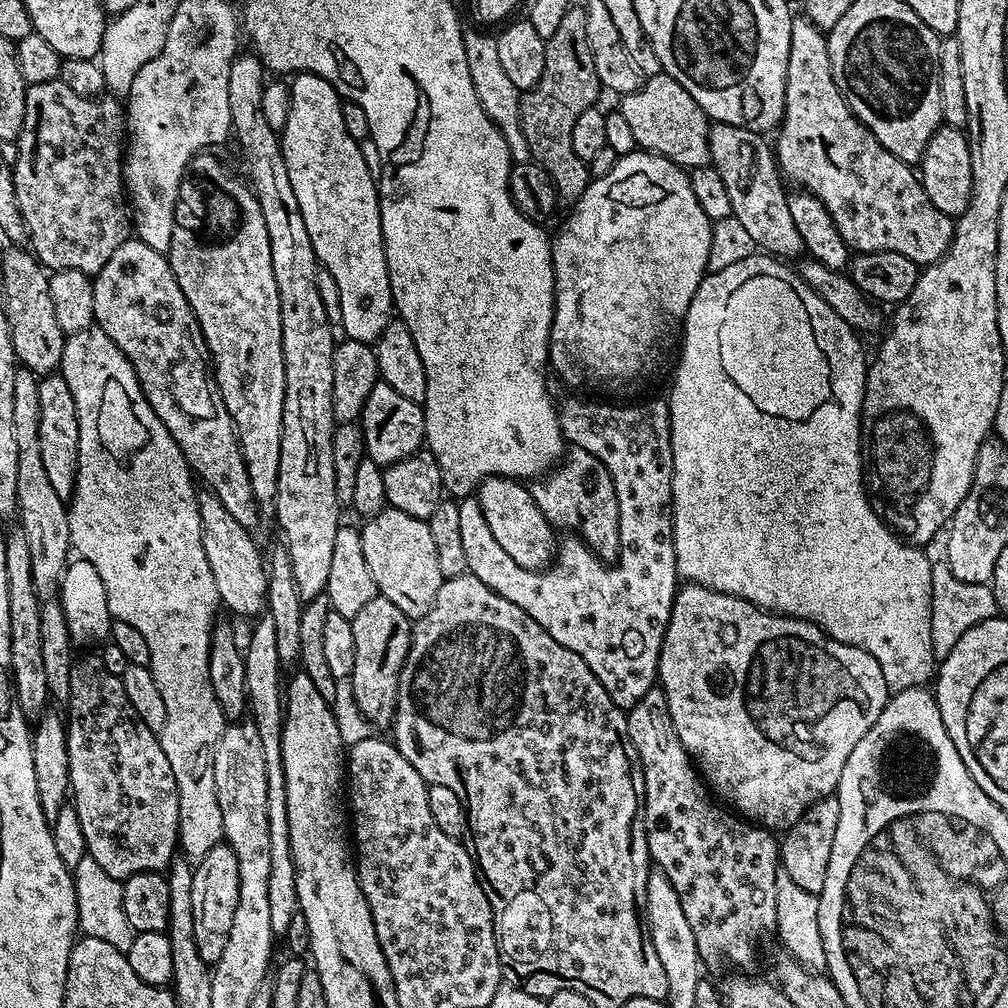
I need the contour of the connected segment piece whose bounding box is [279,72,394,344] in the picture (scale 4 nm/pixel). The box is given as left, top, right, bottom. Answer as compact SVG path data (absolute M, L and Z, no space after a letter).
M297 72L290 80L290 114L286 114L286 126L279 133L280 149L286 162L286 174L290 174L290 186L294 186L294 195L298 198L298 206L302 210L302 218L306 222L306 234L310 234L310 242L314 246L314 254L317 261L330 274L334 274L334 282L338 282L338 295L342 297L342 326L344 336L350 340L357 340L363 344L372 344L380 339L383 332L389 331L394 320L394 305L392 302L392 291L390 290L390 278L388 277L388 267L384 257L384 245L380 238L380 198L378 195L378 184L372 176L370 170L363 161L359 152L359 143L346 130L346 122L342 122L342 97L326 82L326 78L316 76L312 72Z

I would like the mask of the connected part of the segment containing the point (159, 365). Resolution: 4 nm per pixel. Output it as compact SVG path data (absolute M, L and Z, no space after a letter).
M129 238L122 242L122 246L118 246L118 250L114 250L114 254L110 254L110 262L106 262L106 266L102 266L102 270L96 273L92 285L95 327L104 331L132 363L140 389L150 402L154 414L158 414L162 426L170 430L195 479L201 485L204 483L203 487L214 493L218 502L222 502L226 511L236 521L242 522L244 528L255 529L255 524L258 524L258 505L250 486L246 462L240 453L236 428L226 410L226 402L222 402L215 375L210 371L210 357L204 345L204 335L196 315L186 302L186 294L182 294L182 286L178 286L174 278L174 270L170 270L167 255L146 246L146 242L138 238Z

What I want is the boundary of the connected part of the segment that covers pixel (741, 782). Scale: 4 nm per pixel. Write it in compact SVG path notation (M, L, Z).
M691 582L685 583L677 591L676 600L672 603L670 622L666 626L660 651L658 684L664 689L674 730L709 789L743 819L769 830L791 828L794 822L798 822L798 818L802 818L802 814L811 804L821 800L823 796L833 795L839 789L842 766L846 766L846 758L850 758L850 750L854 750L854 746L862 742L866 730L870 730L870 726L878 722L878 714L882 714L890 695L886 678L882 678L882 666L878 666L878 662L873 656L866 654L866 650L838 642L833 636L827 636L818 625L811 624L809 620L796 620L793 616L765 612L748 600L725 592L715 592L706 586Z

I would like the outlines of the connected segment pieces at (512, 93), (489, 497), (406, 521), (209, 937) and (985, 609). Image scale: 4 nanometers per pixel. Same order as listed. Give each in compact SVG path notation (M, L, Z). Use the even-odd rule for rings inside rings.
M465 31L466 62L470 66L470 78L474 78L474 90L478 90L478 102L482 102L488 117L502 130L513 161L522 164L532 160L530 146L526 142L526 134L522 132L520 121L522 92L515 88L513 82L510 82L509 75L506 74L500 55L498 55L496 41L497 37L492 34L487 36L484 32Z
M487 476L476 489L475 499L480 501L480 509L490 526L490 534L498 541L498 546L526 570L535 572L547 569L548 563L556 556L557 529L545 518L542 510L534 502L531 491L524 488L519 479L511 476Z
M386 507L376 515L369 515L363 522L365 524L360 528L362 554L366 557L366 566L370 566L377 593L390 598L390 602L394 602L394 606L409 618L425 616L445 582L428 521Z
M227 842L214 845L210 854L195 861L190 899L194 902L194 942L198 945L198 954L202 954L204 964L214 966L222 958L222 950L226 950L226 938L230 938L230 925L234 923L234 910L238 906L238 858L234 858L234 850Z
M933 563L930 574L930 646L937 661L945 660L966 630L993 619L997 612L996 599L988 584L970 584L961 577L959 580L950 565Z

